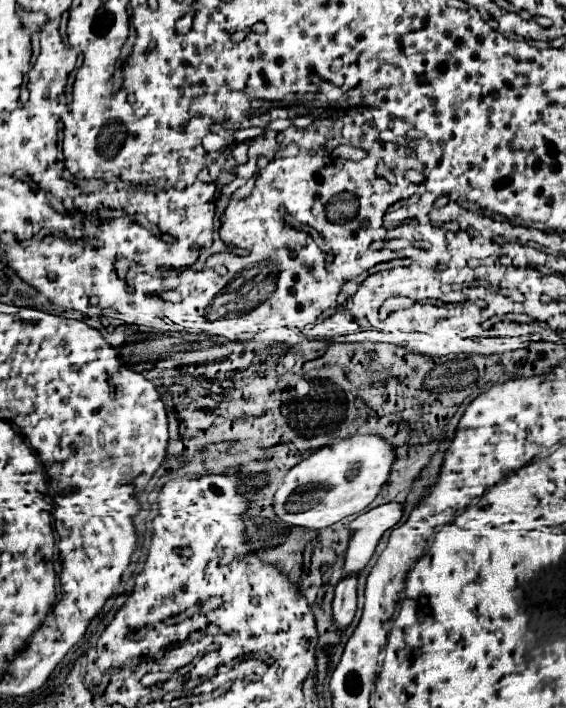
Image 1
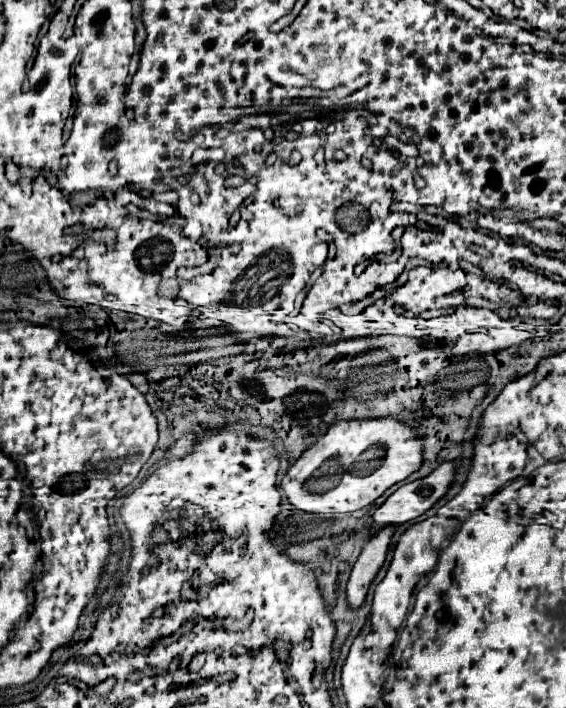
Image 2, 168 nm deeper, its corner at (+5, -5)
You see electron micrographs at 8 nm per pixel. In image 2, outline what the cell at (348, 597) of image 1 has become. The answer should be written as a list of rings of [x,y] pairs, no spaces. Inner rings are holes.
[[[384,528],[378,534],[374,534],[368,540],[368,544],[364,546],[362,554],[358,556],[358,560],[350,572],[348,584],[346,584],[346,600],[348,600],[350,608],[356,610],[364,602],[364,596],[368,592],[370,582],[374,580],[376,572],[384,564],[392,532],[394,532],[394,528]]]

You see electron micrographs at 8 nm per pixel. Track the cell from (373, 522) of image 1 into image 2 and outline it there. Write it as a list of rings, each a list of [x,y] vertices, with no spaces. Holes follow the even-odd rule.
[[[444,462],[426,478],[400,486],[382,506],[374,510],[374,524],[370,526],[370,534],[376,534],[386,526],[398,526],[422,516],[428,508],[434,506],[434,502],[438,502],[446,494],[448,486],[452,484],[452,476],[454,464]]]

